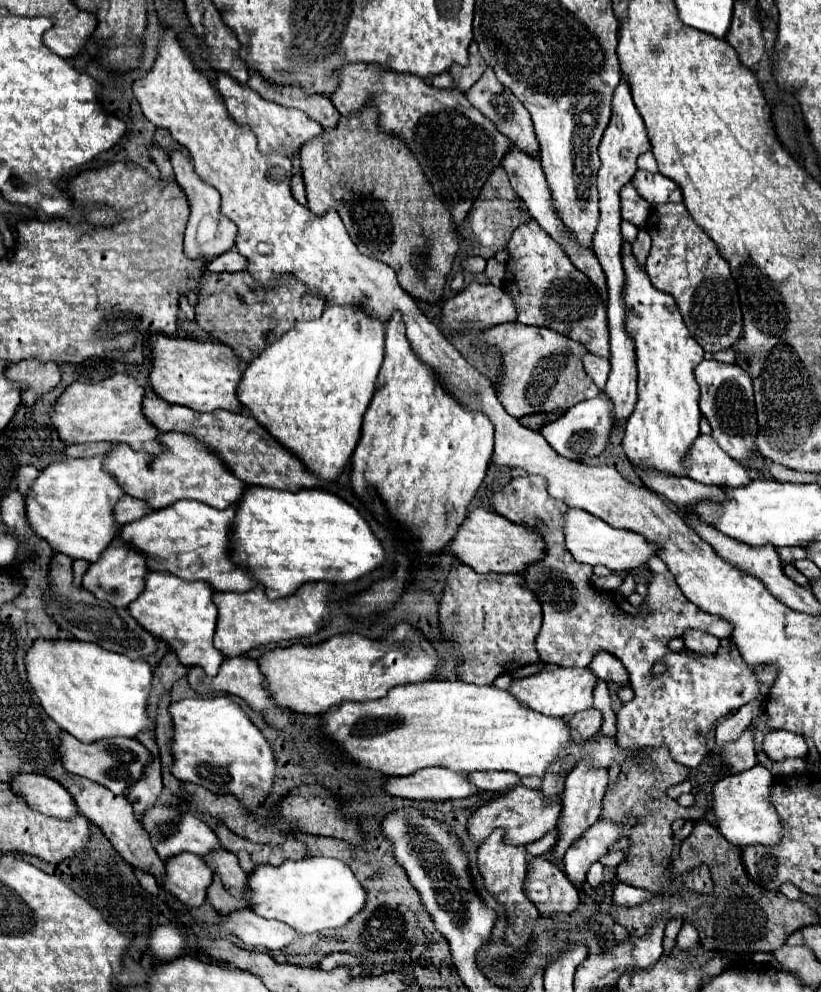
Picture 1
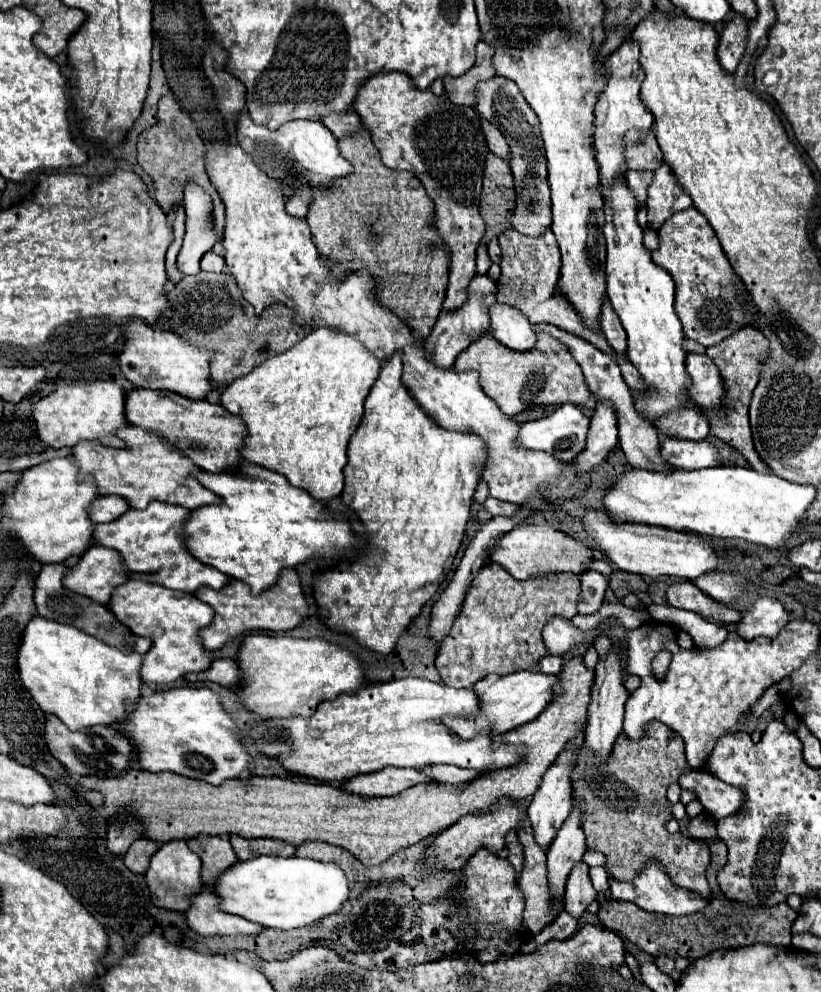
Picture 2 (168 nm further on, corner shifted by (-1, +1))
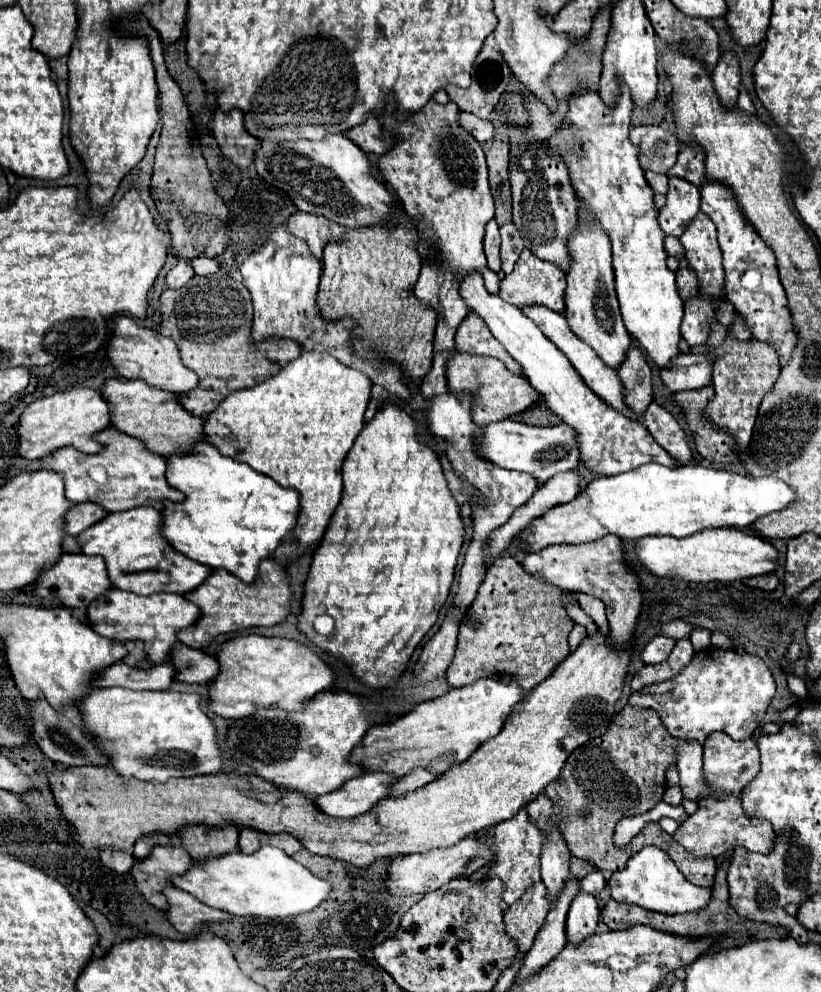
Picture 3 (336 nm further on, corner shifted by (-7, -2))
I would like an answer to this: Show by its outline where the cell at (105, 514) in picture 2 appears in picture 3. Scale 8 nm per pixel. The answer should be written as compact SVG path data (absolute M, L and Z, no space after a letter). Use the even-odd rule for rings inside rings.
M79 503L67 511L63 529L67 529L69 535L77 537L81 531L85 531L93 523L101 521L105 515L107 515L107 511L103 511L97 503Z

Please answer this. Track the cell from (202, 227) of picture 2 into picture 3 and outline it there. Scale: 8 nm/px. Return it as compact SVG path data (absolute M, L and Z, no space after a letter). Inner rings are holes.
M179 259L179 263L167 273L167 277L165 277L165 285L167 285L169 289L181 289L183 285L187 285L187 281L189 281L193 275L195 275L195 273L193 273L189 261Z

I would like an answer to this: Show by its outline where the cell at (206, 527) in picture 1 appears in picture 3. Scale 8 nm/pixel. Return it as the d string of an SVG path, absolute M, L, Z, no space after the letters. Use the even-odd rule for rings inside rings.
M135 507L123 513L109 513L107 517L79 533L77 543L85 555L101 555L105 559L109 581L117 589L133 591L137 595L185 595L197 589L209 577L211 569L171 549L171 545L161 537L159 523L161 513L153 507Z

